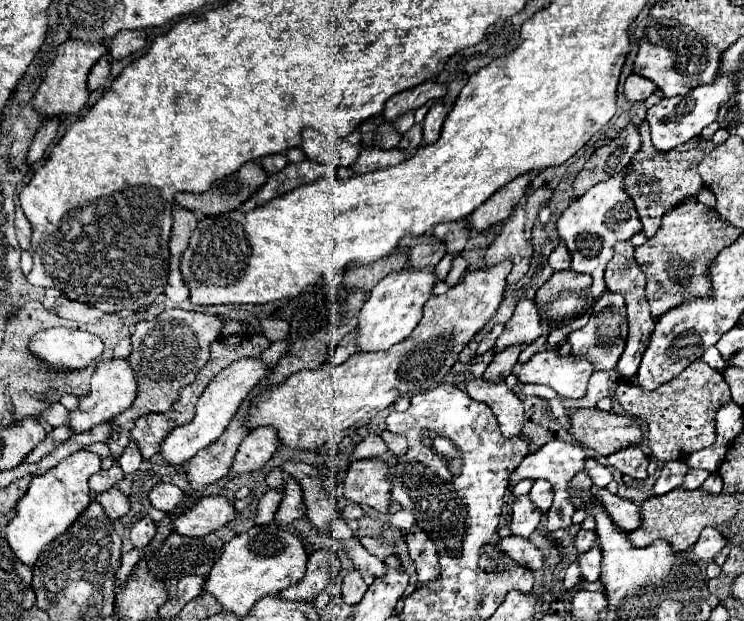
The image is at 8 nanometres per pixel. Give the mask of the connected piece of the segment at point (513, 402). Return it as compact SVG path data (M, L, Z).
M466 378L466 390L470 398L486 402L492 408L504 436L520 434L520 428L524 424L524 408L518 396L510 388L506 388L504 382L492 384L484 382L482 378Z

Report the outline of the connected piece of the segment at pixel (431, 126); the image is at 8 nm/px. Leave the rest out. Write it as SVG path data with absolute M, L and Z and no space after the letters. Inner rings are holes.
M434 104L426 118L424 118L424 142L434 142L438 136L440 136L440 128L442 128L442 122L448 114L448 108L444 104Z

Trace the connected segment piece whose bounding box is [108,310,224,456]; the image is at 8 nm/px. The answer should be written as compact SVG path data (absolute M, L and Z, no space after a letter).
M164 310L154 320L138 322L134 328L134 334L130 336L132 352L126 358L130 368L134 370L136 382L138 382L138 394L134 404L124 410L120 416L116 416L112 424L112 436L108 440L110 452L114 456L120 456L122 450L128 446L128 432L136 418L158 410L168 412L172 410L174 402L180 398L180 390L196 378L196 372L208 362L208 346L220 336L222 320L216 316L206 316L198 312L186 312L186 310Z

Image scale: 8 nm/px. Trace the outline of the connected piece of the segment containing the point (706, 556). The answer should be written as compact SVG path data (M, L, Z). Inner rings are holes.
M704 528L698 542L692 546L690 558L692 560L712 560L724 546L726 546L726 540L720 532L716 532L714 528Z

